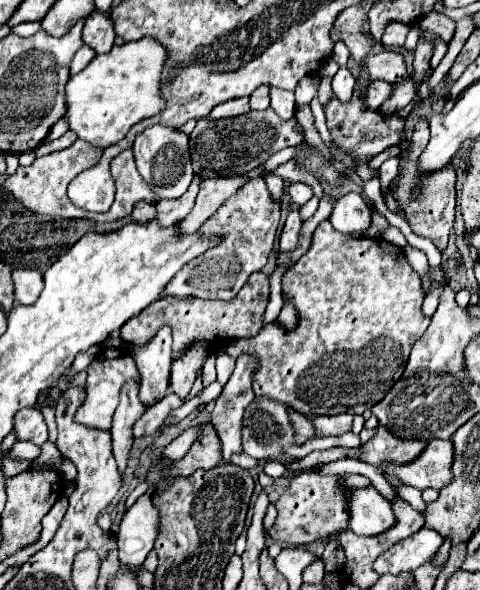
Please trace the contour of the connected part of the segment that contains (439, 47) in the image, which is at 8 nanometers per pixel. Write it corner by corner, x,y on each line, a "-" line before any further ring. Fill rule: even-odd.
422,31
422,33
420,33
420,37
422,37
422,39
426,39
426,41
430,41
430,43
434,45
432,67
436,67
436,65
442,61
442,57
446,55
446,49
448,49
448,45
444,43
444,39
442,39
440,35
436,35
436,33
432,33
432,31

